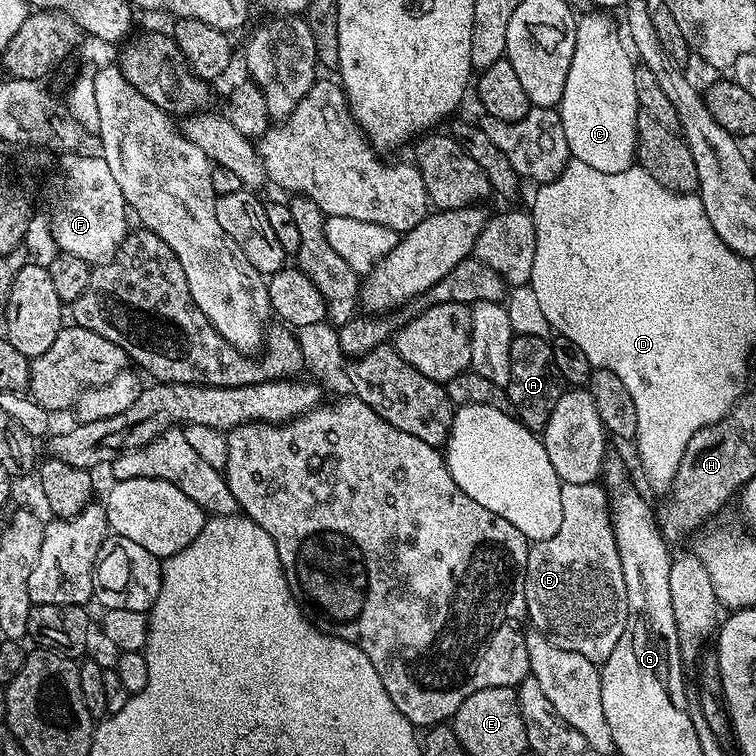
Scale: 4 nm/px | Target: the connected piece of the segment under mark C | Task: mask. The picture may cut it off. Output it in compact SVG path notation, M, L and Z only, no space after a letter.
M591 11L576 22L574 58L570 58L570 74L566 74L566 90L562 90L558 111L569 153L586 166L618 174L637 163L636 119L641 111L634 88L637 65L629 45L620 41L620 32L608 17L611 15Z

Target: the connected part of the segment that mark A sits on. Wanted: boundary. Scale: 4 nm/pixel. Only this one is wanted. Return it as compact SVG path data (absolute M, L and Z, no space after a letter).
M513 335L510 346L510 382L506 387L517 420L527 428L543 430L550 414L554 414L554 406L558 406L558 398L562 398L566 390L558 362L554 362L554 350L545 337Z

